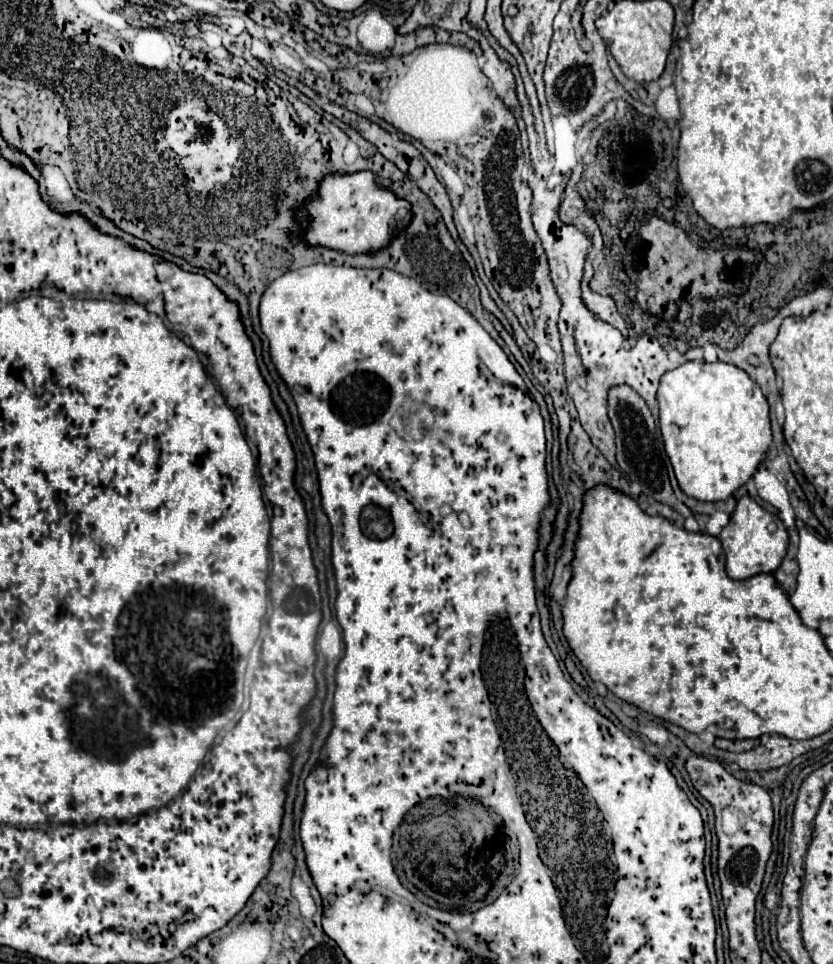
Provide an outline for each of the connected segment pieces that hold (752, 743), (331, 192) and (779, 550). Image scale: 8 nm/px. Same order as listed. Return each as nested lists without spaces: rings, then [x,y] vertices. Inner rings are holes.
[[[716,738],[714,742],[718,748],[722,750],[730,750],[730,752],[746,752],[746,750],[752,750],[760,744],[758,738],[754,740],[726,740],[726,738]]]
[[[356,172],[356,174],[332,174],[326,176],[320,190],[320,198],[306,204],[298,212],[298,220],[306,214],[314,216],[312,226],[306,230],[308,244],[320,244],[326,248],[342,250],[348,254],[358,252],[374,252],[384,248],[398,228],[404,228],[412,214],[410,204],[406,200],[398,200],[392,192],[384,190],[376,184],[376,176],[372,172]]]
[[[742,496],[738,500],[728,526],[722,528],[718,540],[722,542],[726,554],[726,572],[734,580],[746,580],[762,572],[774,572],[780,566],[782,558],[786,556],[788,548],[788,532],[782,520],[766,512],[750,496]]]

